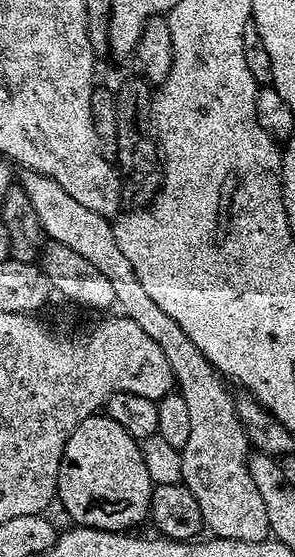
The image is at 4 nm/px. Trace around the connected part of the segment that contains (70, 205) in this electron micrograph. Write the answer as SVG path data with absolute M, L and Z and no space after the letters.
M23 169L18 174L17 184L29 195L29 203L33 203L33 211L39 220L40 230L44 234L51 236L50 240L56 245L67 245L69 251L77 251L81 259L93 263L105 279L113 286L113 295L115 296L115 305L118 312L124 317L133 319L161 351L165 351L165 359L169 359L169 367L173 367L173 375L177 391L185 399L185 407L189 407L189 440L181 450L181 475L183 476L182 484L193 491L193 499L197 499L197 504L201 506L201 515L203 524L216 537L223 537L226 541L266 541L271 533L271 524L269 523L269 511L265 507L264 501L261 500L261 491L257 491L257 483L253 483L253 475L249 464L249 442L247 433L243 430L243 425L239 421L239 416L235 410L236 400L231 397L227 391L224 378L205 359L205 355L195 346L193 339L181 331L181 326L161 311L157 307L155 300L149 296L145 287L137 279L137 274L133 271L133 266L129 264L129 259L125 259L125 254L121 252L121 247L117 247L115 238L116 226L108 218L101 216L97 211L89 211L89 207L77 203L61 183L57 183L52 177L41 175L32 169Z

